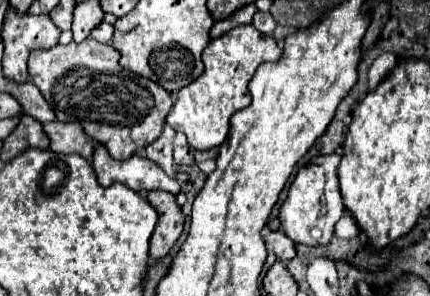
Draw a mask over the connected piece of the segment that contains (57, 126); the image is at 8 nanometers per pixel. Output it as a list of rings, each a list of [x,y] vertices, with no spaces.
[[[51,121],[45,123],[45,133],[51,139],[51,151],[57,155],[71,155],[77,153],[83,159],[91,159],[93,157],[93,139],[87,139],[87,135],[83,135],[83,129],[79,127],[79,123],[59,123],[59,121]]]

